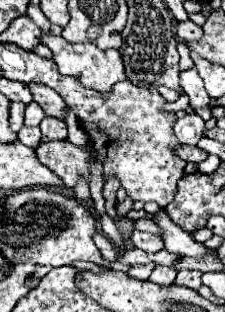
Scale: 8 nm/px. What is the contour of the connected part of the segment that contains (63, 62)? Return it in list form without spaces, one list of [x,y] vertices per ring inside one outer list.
[[[53,34],[41,36],[41,42],[43,42],[45,46],[49,46],[51,52],[55,54],[53,60],[55,60],[59,72],[65,74],[65,76],[77,78],[77,80],[79,80],[83,86],[87,86],[87,88],[93,88],[93,90],[97,90],[97,92],[109,92],[115,82],[127,80],[125,68],[123,68],[123,60],[121,60],[121,52],[119,52],[119,50],[101,50],[101,48],[93,46],[91,42],[87,42],[87,44],[69,44],[65,38],[53,36]]]

